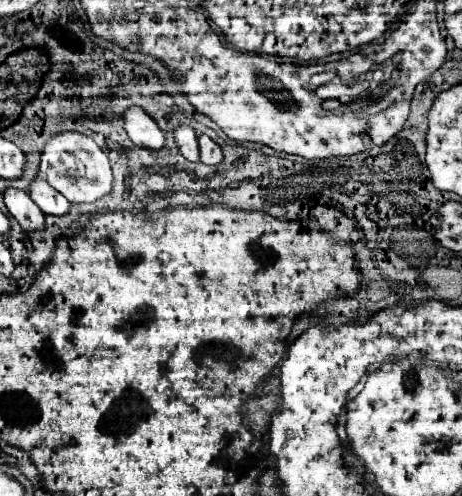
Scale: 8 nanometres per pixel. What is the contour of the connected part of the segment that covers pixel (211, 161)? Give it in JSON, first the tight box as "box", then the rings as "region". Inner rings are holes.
{"box":[197,135,223,165],"region":[[[197,135],[197,145],[199,145],[199,159],[205,165],[217,165],[223,159],[223,153],[215,141],[211,141],[207,135]]]}

